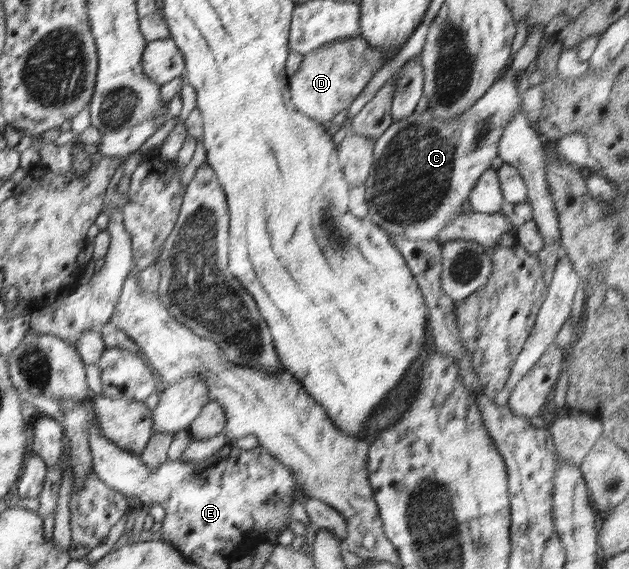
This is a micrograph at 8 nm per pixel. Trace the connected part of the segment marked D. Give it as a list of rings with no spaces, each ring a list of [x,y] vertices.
[[[355,38],[331,42],[309,52],[309,55],[304,56],[300,68],[288,78],[292,106],[303,115],[328,126],[335,115],[349,108],[367,83],[401,48],[395,46],[385,50],[384,55],[379,55],[365,40]]]

